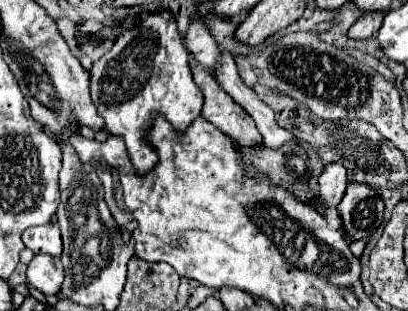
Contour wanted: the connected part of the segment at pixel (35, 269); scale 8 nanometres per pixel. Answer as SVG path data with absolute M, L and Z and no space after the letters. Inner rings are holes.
M36 255L28 265L28 281L44 295L58 295L64 281L64 267L58 257Z

